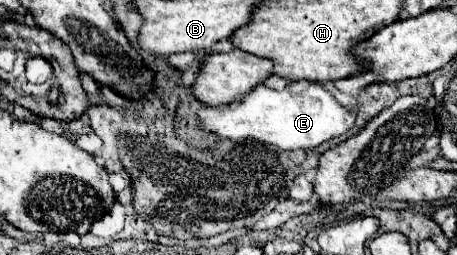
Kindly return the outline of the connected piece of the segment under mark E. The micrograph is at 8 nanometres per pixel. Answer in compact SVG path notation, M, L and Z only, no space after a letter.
M312 84L302 94L284 90L270 90L256 86L238 100L224 106L204 106L198 112L198 128L228 140L256 140L278 150L310 150L322 142L348 132L354 126L356 114L340 106L322 86Z

